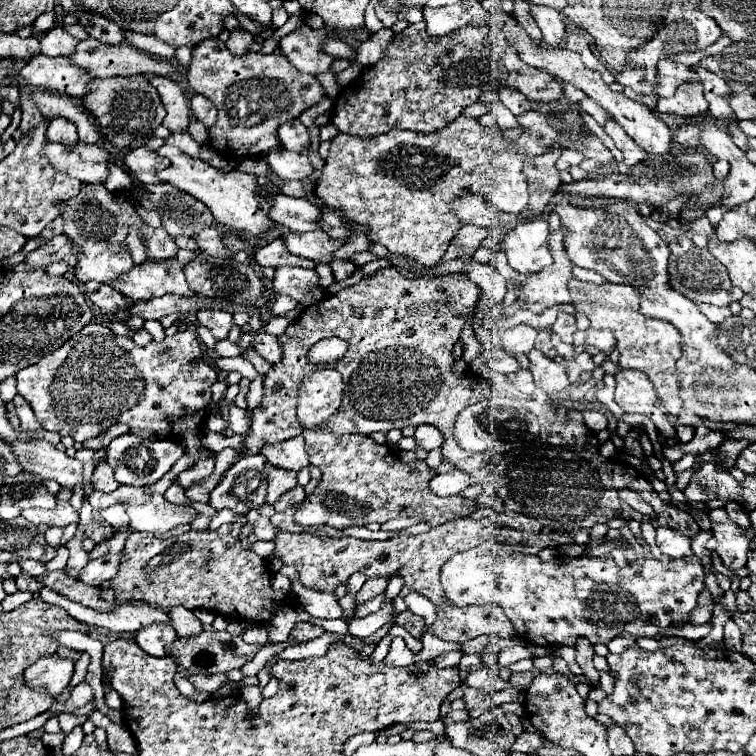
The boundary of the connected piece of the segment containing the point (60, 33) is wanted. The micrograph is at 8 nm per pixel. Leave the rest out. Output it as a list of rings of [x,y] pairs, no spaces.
[[[53,27],[47,33],[41,35],[41,53],[47,57],[59,57],[59,55],[73,55],[73,49],[77,47],[79,39],[69,35],[63,27]]]

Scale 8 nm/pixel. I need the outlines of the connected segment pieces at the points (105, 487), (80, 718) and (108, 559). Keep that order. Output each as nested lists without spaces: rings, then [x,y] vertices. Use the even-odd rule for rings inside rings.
[[[107,461],[99,463],[95,467],[95,475],[93,475],[93,481],[95,481],[95,487],[101,489],[102,492],[109,493],[117,489],[117,481],[114,477],[114,471],[111,465]]]
[[[61,713],[61,731],[65,735],[71,733],[73,727],[83,724],[87,720],[88,715],[71,715],[71,713]]]
[[[125,551],[121,553],[107,553],[103,557],[97,557],[93,561],[89,561],[83,571],[79,573],[77,579],[81,579],[87,585],[101,585],[101,581],[105,579],[113,579],[117,575],[117,565],[121,565],[121,557],[125,555]]]

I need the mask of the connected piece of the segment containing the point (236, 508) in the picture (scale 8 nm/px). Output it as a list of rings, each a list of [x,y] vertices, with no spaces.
[[[241,457],[219,481],[209,495],[209,505],[215,511],[229,509],[235,515],[245,515],[249,509],[265,505],[265,457]]]

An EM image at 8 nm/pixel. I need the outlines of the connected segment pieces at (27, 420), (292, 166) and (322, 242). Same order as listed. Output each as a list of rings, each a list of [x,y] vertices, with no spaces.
[[[15,395],[13,403],[15,403],[15,407],[17,407],[17,415],[19,415],[19,419],[21,419],[21,427],[23,427],[23,429],[27,429],[27,431],[31,431],[31,433],[35,433],[37,429],[41,429],[39,421],[35,419],[33,409],[27,405],[27,401],[23,401],[21,395]]]
[[[311,145],[305,149],[305,153],[293,153],[293,151],[279,147],[279,149],[273,149],[263,155],[263,159],[269,163],[271,171],[285,181],[291,181],[291,179],[303,181],[307,175],[311,175],[313,165],[311,165],[309,157],[311,157]]]
[[[321,230],[309,231],[309,233],[287,233],[283,237],[285,247],[289,249],[289,253],[311,259],[311,261],[321,261],[321,263],[329,263],[333,259],[333,251],[337,247],[341,247],[347,239],[341,241],[333,241],[327,233]]]

